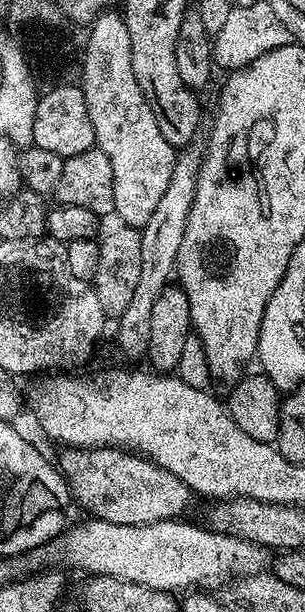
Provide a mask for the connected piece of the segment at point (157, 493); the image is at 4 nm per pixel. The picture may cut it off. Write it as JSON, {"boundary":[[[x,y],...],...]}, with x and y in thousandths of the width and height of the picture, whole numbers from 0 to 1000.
{"boundary":[[[220,730],[210,743],[187,750],[187,761],[210,783],[220,784],[220,799],[249,824],[262,822],[289,837],[289,843],[370,851],[370,858],[489,858],[541,851],[544,848],[587,848],[613,835],[613,827],[633,817],[633,806],[554,766],[472,750],[426,737],[357,730]]]}

